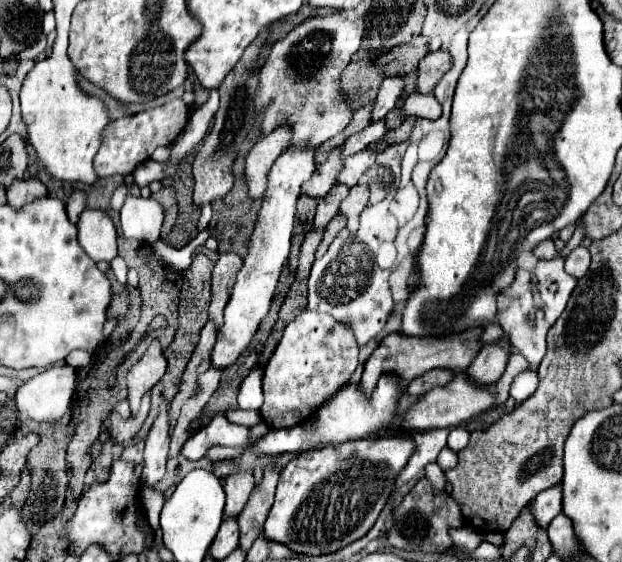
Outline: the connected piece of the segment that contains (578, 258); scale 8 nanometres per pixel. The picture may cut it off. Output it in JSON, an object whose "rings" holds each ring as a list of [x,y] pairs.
{"rings":[[[577,246],[577,248],[571,250],[571,254],[567,256],[567,260],[565,260],[565,270],[567,270],[571,276],[581,278],[583,274],[587,274],[589,262],[591,262],[589,250],[587,250],[585,246]]]}

